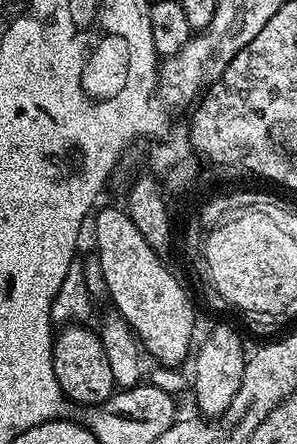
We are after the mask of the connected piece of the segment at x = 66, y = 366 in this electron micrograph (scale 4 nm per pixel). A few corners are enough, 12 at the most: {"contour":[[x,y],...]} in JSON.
{"contour":[[72,322],[52,342],[54,378],[79,406],[117,391],[99,331]]}

